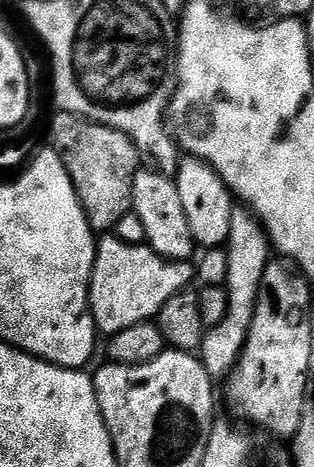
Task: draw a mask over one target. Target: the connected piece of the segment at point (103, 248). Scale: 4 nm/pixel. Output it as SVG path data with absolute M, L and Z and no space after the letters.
M115 237L101 238L96 245L92 286L88 293L97 332L104 334L105 331L105 336L111 337L122 329L130 329L130 325L155 320L162 305L166 305L166 301L170 301L170 297L179 291L185 290L193 279L191 262L163 259L147 245L135 247Z

